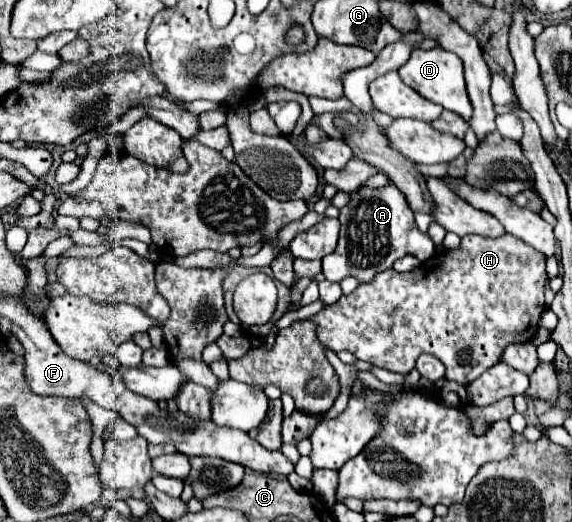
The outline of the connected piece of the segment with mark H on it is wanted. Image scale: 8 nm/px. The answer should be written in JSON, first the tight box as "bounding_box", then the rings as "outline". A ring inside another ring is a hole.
{"bounding_box":[313,234,545,386],"outline":[[[509,234],[501,238],[465,236],[457,250],[439,254],[437,260],[427,260],[411,272],[381,272],[373,282],[361,284],[353,294],[341,296],[339,302],[315,314],[313,320],[317,322],[317,338],[333,352],[347,350],[359,360],[403,374],[413,370],[421,354],[433,354],[445,364],[447,380],[467,386],[499,362],[507,344],[527,342],[535,336],[545,310],[545,282],[545,256],[523,240]]]}

